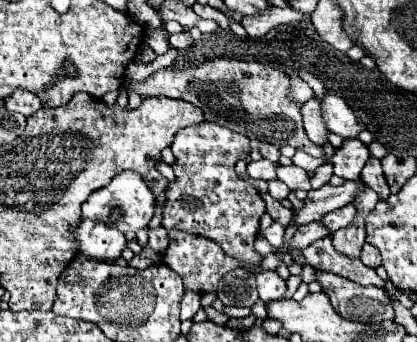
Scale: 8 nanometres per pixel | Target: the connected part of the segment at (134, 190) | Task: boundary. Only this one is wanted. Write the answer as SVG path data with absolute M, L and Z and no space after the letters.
M124 171L124 173L116 175L110 181L110 185L94 191L82 203L82 217L94 221L104 221L108 225L114 225L122 233L128 233L128 231L136 233L138 229L146 227L148 221L152 219L152 215L154 215L154 201L156 201L156 197L148 189L148 185L142 181L142 177L138 173Z

